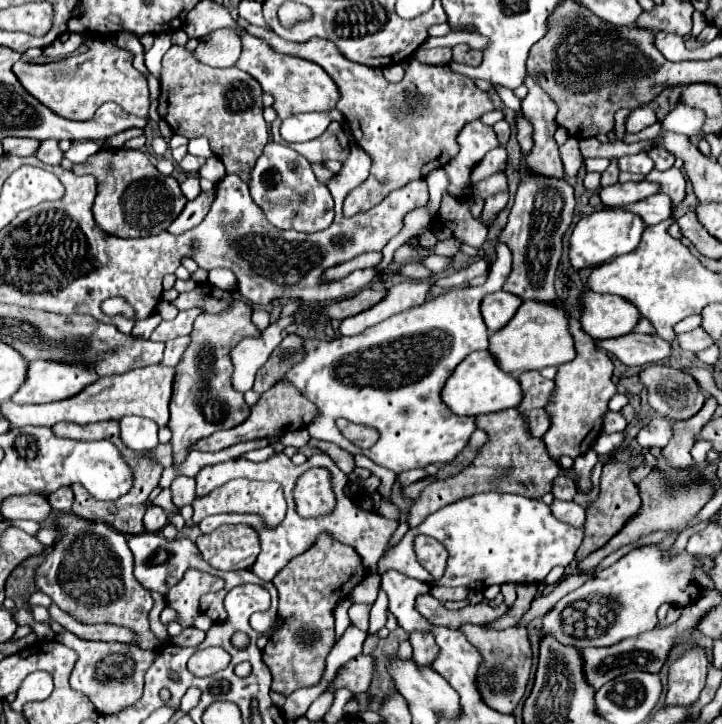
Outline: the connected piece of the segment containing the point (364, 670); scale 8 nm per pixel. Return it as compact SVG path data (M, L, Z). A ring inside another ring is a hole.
M360 654L356 658L352 658L350 662L346 662L328 686L336 686L338 690L348 688L352 694L362 694L370 686L372 672L374 672L372 656Z

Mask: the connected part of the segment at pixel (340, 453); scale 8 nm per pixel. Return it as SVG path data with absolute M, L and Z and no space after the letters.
M312 438L312 440L308 442L308 446L326 452L326 454L336 462L336 466L340 466L346 474L350 474L350 472L354 470L354 458L352 458L352 454L346 452L346 450L342 450L342 448L338 448L336 444L330 444L330 442L322 442L322 440L314 440L314 438Z

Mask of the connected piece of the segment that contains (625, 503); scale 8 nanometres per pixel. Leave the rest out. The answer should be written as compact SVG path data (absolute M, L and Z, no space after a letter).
M642 450L638 456L626 460L626 462L606 462L602 468L602 478L600 478L600 496L598 500L588 508L586 512L586 524L584 524L584 540L576 552L576 560L584 560L588 554L596 552L602 548L622 526L624 522L634 516L634 512L640 508L640 496L638 488L632 482L632 470L644 462L644 452Z

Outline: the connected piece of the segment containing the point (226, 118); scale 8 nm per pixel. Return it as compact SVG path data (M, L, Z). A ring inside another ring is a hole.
M172 46L162 58L162 74L160 74L160 106L158 114L162 120L170 124L176 134L186 138L206 136L210 140L210 148L214 156L218 156L224 166L226 174L236 174L248 184L248 170L256 166L256 158L260 158L264 146L268 144L268 126L262 118L262 88L260 84L238 68L210 68L200 64L192 52L184 46Z

